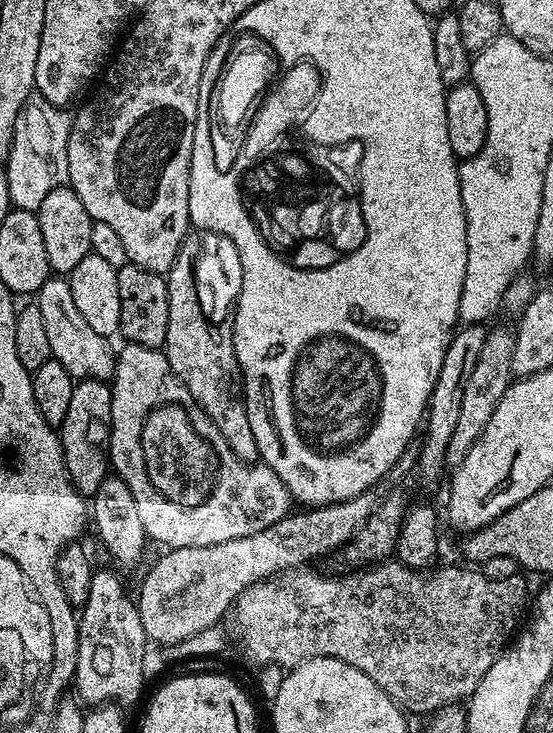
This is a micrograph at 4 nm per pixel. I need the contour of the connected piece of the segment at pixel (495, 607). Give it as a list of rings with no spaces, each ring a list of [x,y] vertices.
[[[389,558],[383,562],[348,570],[352,572],[344,572],[341,576],[327,576],[324,572],[315,572],[315,567],[312,566],[289,568],[287,571],[279,572],[267,580],[260,580],[256,584],[250,585],[249,588],[240,593],[230,609],[232,628],[236,631],[236,636],[240,639],[245,654],[256,663],[256,666],[276,664],[279,668],[291,670],[297,664],[301,664],[301,662],[310,658],[326,658],[327,656],[338,658],[342,662],[354,666],[354,670],[362,670],[362,674],[366,674],[366,678],[370,678],[370,682],[377,684],[391,700],[395,700],[401,709],[407,710],[409,713],[412,711],[431,714],[437,708],[455,704],[472,695],[472,691],[478,686],[478,682],[482,682],[482,678],[486,678],[486,670],[490,670],[490,666],[494,666],[494,662],[499,658],[500,653],[513,639],[514,633],[521,623],[520,607],[527,600],[529,603],[530,600],[528,584],[523,580],[523,578],[525,579],[523,575],[517,574],[510,578],[491,580],[484,576],[483,571],[477,570],[475,567],[464,567],[468,568],[438,569],[439,567],[437,567],[435,570],[417,570],[406,567],[405,564],[400,563],[395,558]]]

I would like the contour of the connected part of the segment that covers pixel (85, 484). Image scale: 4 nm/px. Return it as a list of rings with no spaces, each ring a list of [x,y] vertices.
[[[103,380],[79,381],[70,394],[70,406],[66,418],[58,425],[58,431],[70,482],[81,496],[90,498],[110,475],[111,387]]]

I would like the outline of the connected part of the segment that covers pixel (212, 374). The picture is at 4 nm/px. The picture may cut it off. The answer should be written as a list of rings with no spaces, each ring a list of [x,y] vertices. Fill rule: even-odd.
[[[195,235],[185,236],[174,258],[174,266],[166,274],[168,297],[170,298],[170,322],[166,322],[166,338],[162,349],[164,357],[170,362],[170,370],[194,398],[194,402],[203,410],[204,415],[218,426],[222,438],[245,462],[257,459],[254,442],[254,430],[250,430],[250,418],[242,395],[242,377],[238,358],[231,343],[219,336],[213,323],[202,312],[198,302],[198,290],[195,289],[196,256],[200,250],[200,240]]]

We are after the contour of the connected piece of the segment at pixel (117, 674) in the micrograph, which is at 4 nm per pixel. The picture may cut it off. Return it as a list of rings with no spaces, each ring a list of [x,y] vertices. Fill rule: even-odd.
[[[93,571],[90,598],[79,609],[78,666],[74,692],[85,705],[132,704],[144,688],[144,644],[146,637],[137,601],[112,572]]]

